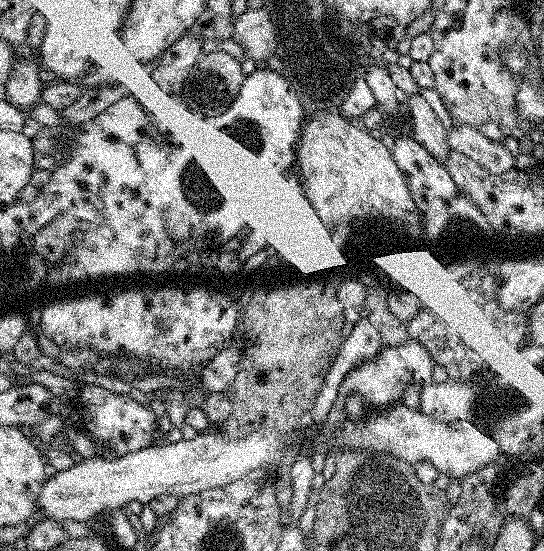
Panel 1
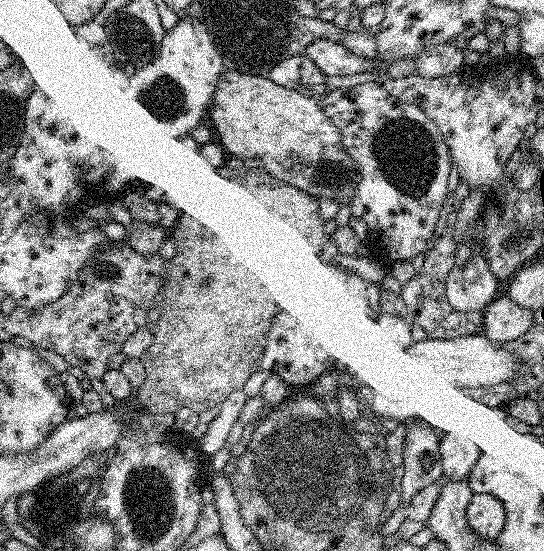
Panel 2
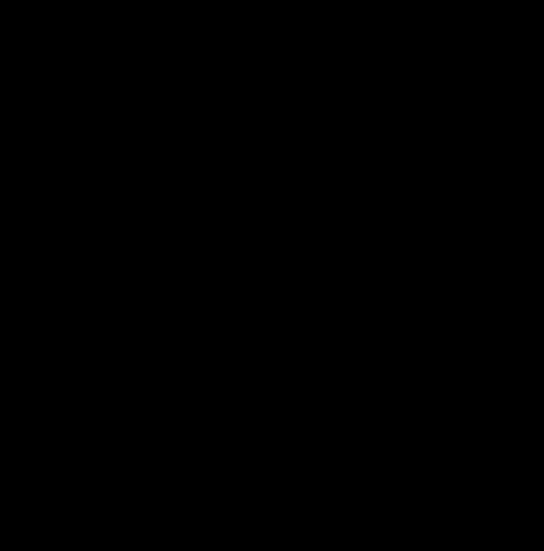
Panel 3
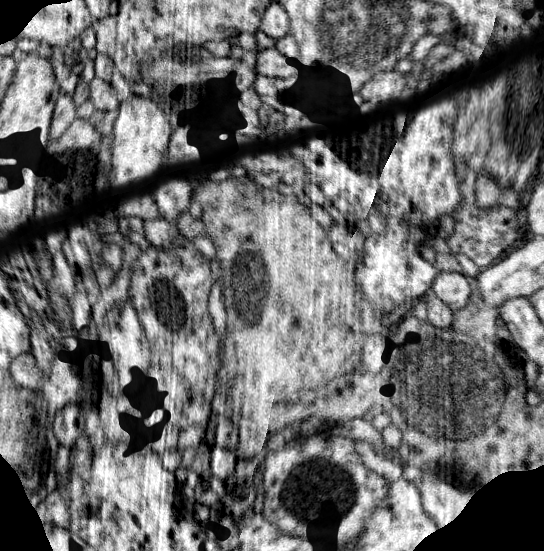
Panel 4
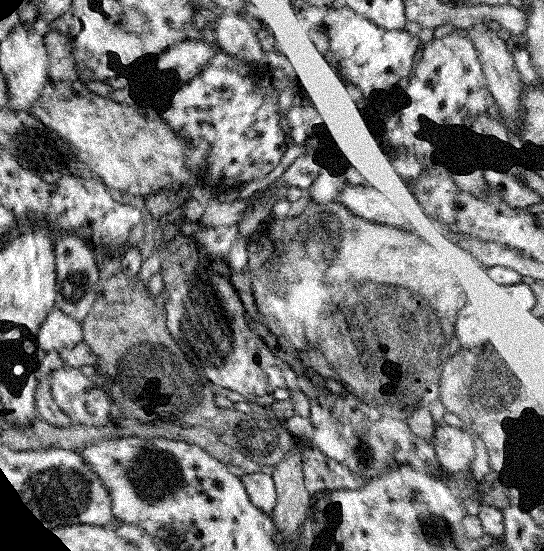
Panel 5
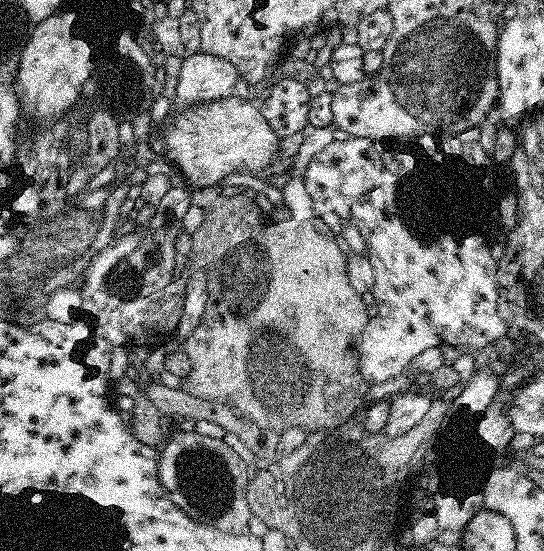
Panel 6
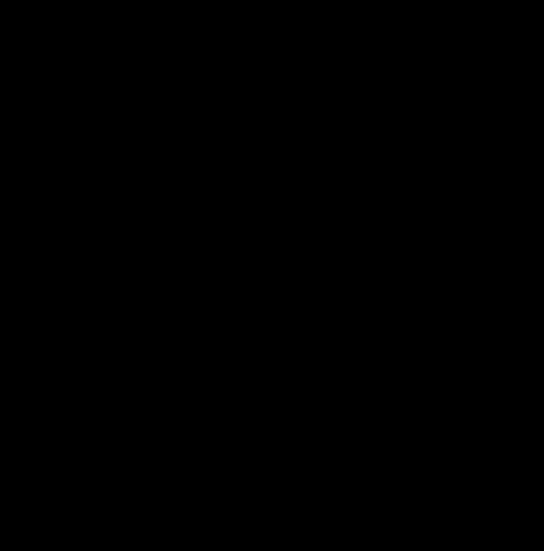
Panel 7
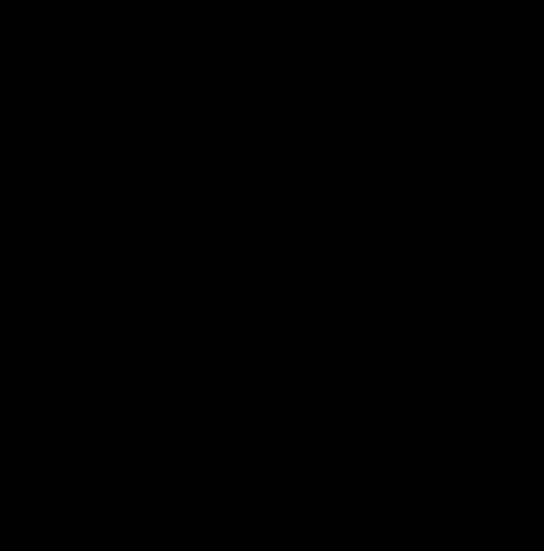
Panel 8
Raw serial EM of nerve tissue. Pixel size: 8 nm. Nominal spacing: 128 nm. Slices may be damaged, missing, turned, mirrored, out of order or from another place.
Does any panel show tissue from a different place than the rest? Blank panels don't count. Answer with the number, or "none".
none

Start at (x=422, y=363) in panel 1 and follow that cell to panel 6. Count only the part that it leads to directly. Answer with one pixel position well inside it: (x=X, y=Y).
(x=410, y=409)

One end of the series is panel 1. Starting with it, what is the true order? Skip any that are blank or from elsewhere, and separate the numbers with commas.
1, 2, 4, 6, 5

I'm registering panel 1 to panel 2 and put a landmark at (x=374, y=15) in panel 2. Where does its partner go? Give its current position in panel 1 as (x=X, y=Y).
(x=424, y=74)

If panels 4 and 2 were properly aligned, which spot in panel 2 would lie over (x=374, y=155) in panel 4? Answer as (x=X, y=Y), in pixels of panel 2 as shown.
(x=407, y=175)

